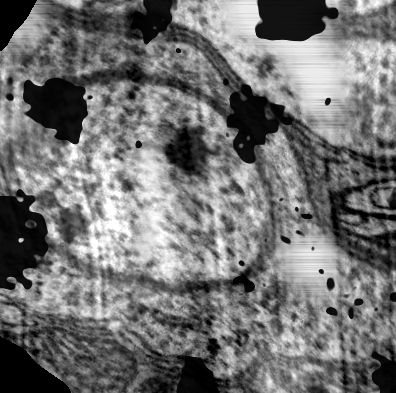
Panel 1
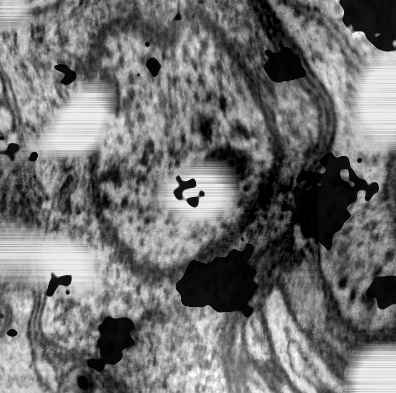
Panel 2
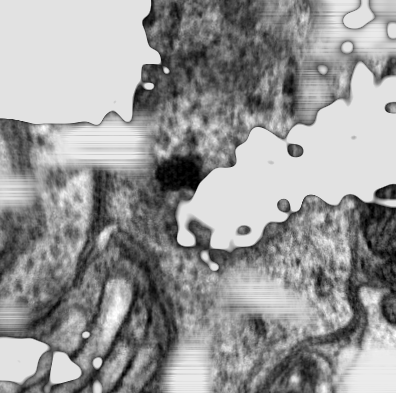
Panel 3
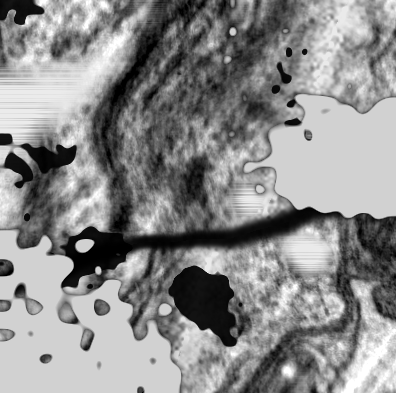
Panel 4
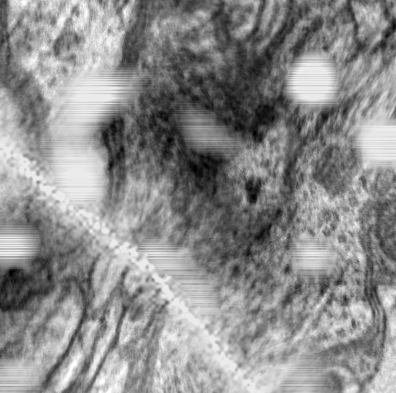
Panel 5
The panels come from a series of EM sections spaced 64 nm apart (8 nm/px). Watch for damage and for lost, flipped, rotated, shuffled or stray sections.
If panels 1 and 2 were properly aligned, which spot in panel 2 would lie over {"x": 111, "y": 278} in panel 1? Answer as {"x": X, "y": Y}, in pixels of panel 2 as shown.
{"x": 85, "y": 174}

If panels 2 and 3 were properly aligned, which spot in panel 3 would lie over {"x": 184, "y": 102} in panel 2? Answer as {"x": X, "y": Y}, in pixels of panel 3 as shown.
{"x": 217, "y": 122}

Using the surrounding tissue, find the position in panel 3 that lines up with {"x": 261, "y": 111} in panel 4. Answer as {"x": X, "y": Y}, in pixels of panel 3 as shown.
{"x": 255, "y": 105}

